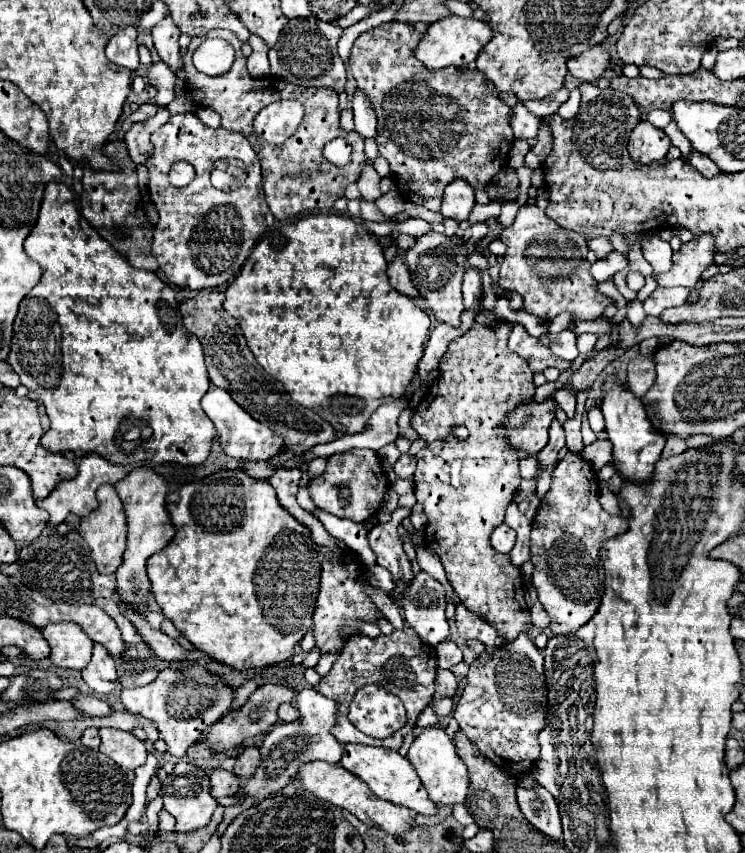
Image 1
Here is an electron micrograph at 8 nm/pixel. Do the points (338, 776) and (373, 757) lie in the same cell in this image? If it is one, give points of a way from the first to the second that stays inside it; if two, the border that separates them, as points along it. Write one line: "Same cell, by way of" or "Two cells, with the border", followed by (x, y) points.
Two cells, with the border (340, 763), (343, 768), (364, 780), (374, 792), (374, 795), (393, 804), (406, 806), (409, 810), (412, 810), (415, 816)

